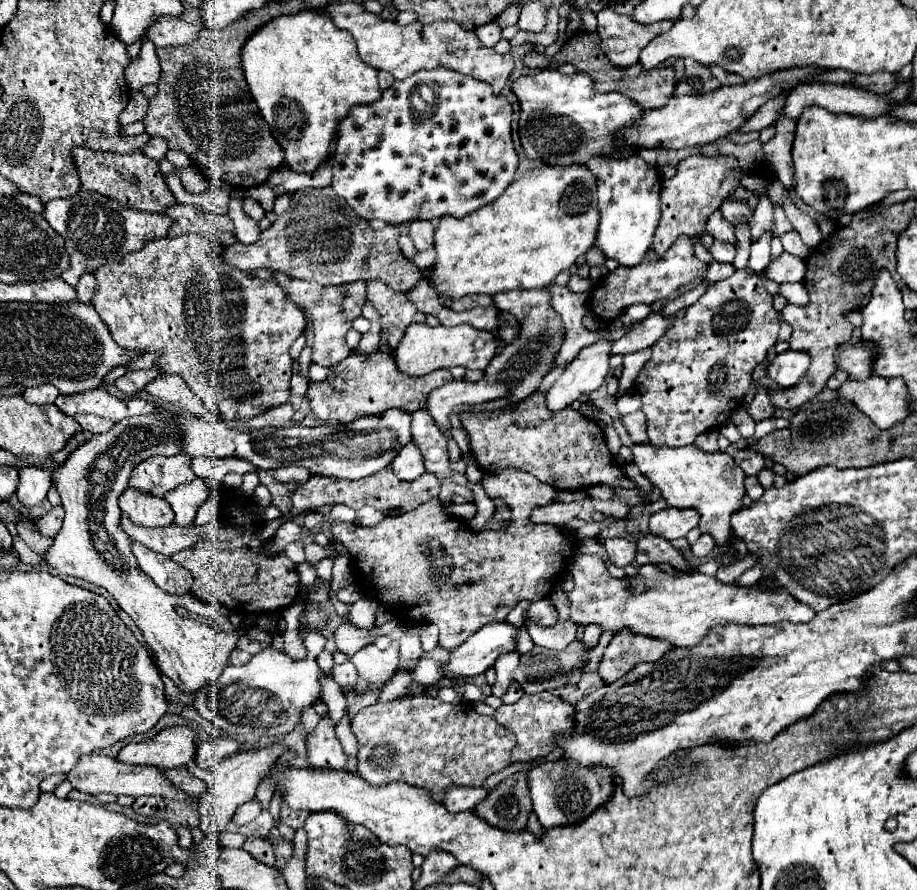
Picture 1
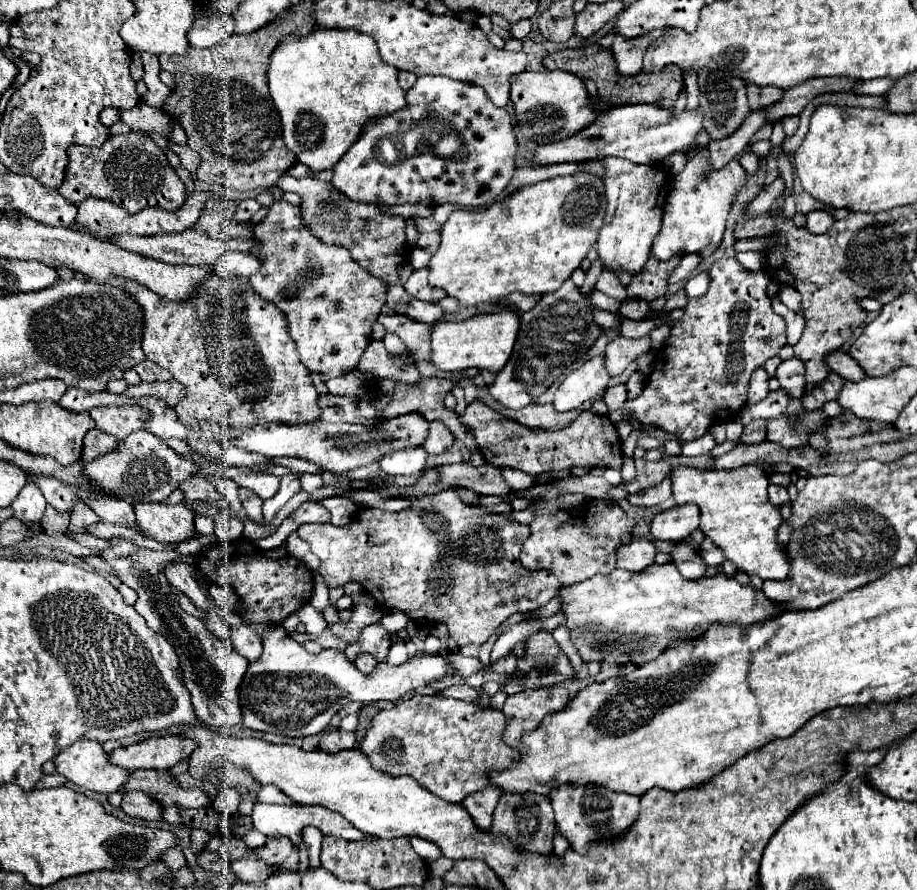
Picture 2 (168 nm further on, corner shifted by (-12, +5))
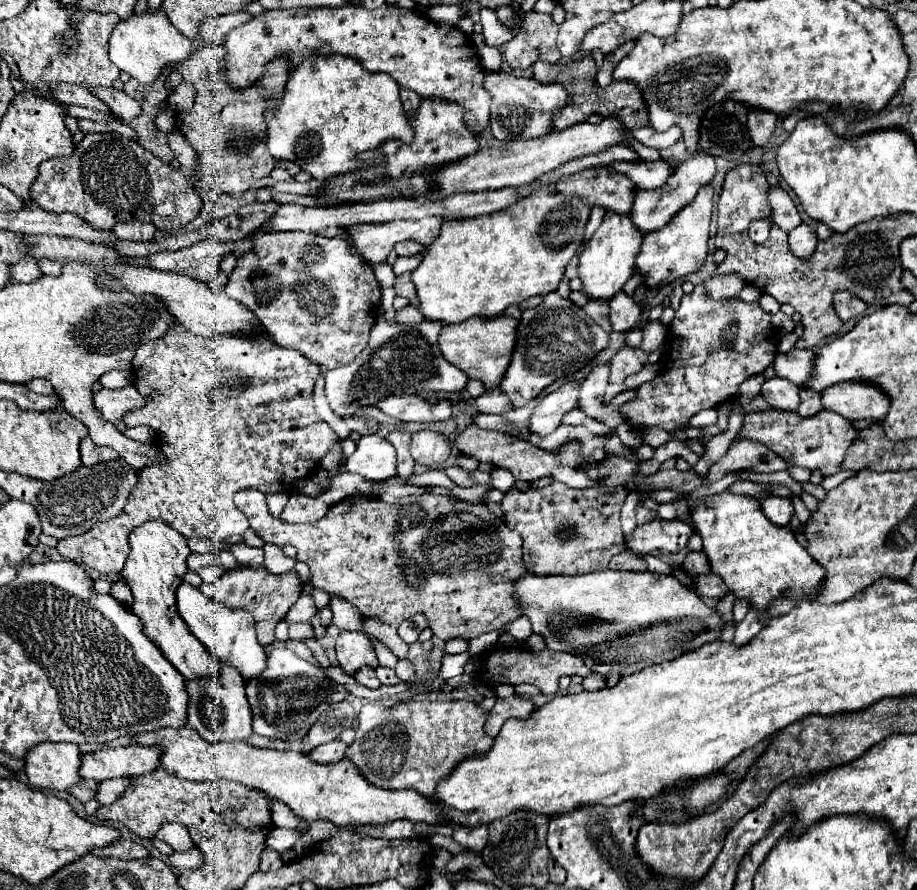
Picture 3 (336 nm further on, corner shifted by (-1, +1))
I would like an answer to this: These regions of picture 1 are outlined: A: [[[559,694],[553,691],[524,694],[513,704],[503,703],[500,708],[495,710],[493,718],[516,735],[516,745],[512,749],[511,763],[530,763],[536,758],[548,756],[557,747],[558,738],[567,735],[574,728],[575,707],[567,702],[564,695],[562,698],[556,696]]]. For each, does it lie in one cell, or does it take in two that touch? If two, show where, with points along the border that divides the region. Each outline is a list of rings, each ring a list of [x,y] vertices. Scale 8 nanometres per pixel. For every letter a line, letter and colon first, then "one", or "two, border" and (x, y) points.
A: one

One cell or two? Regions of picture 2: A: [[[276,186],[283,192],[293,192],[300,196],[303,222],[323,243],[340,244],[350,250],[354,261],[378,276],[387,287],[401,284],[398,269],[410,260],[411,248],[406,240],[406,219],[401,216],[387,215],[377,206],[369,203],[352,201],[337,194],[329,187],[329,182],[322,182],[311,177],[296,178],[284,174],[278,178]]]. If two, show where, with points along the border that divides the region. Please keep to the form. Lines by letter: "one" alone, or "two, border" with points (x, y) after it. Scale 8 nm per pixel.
A: one

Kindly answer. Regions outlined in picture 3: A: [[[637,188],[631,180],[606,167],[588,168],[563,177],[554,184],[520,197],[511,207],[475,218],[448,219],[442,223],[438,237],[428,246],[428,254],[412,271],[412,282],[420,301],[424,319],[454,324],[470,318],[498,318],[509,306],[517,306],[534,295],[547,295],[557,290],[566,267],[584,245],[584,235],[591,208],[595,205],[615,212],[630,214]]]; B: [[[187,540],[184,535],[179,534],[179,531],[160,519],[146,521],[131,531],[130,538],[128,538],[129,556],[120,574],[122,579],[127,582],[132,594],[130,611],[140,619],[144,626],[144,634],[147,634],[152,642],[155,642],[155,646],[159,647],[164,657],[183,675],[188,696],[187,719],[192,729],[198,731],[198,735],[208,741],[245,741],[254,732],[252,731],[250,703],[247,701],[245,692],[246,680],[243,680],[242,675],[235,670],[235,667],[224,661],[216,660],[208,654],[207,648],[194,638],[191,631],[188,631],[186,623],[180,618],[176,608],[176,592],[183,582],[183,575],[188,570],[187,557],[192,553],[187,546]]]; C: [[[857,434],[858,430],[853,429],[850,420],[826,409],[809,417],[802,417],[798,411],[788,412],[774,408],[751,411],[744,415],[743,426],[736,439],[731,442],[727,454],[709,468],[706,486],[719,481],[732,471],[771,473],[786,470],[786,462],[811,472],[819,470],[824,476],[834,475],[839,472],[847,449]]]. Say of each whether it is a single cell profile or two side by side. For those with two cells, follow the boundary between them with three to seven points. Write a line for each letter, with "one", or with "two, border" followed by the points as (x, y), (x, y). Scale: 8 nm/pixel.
A: two, border (555, 184), (555, 188), (561, 193), (576, 193), (592, 207)
B: two, border (218, 660), (220, 669), (217, 676), (195, 677), (185, 680)
C: two, border (737, 437), (750, 438), (761, 442), (785, 462)

